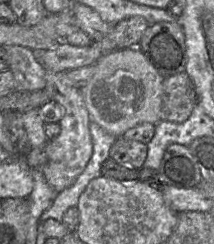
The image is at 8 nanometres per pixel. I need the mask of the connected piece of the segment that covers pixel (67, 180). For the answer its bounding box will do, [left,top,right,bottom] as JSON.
[41,72,93,193]

